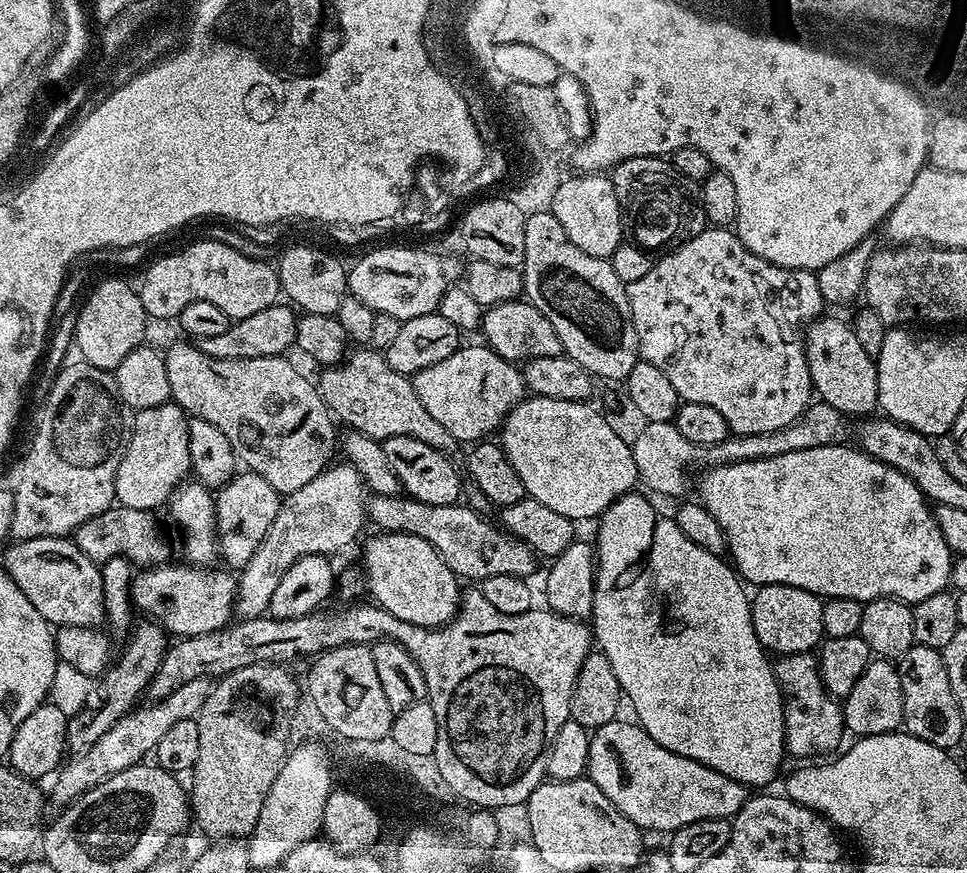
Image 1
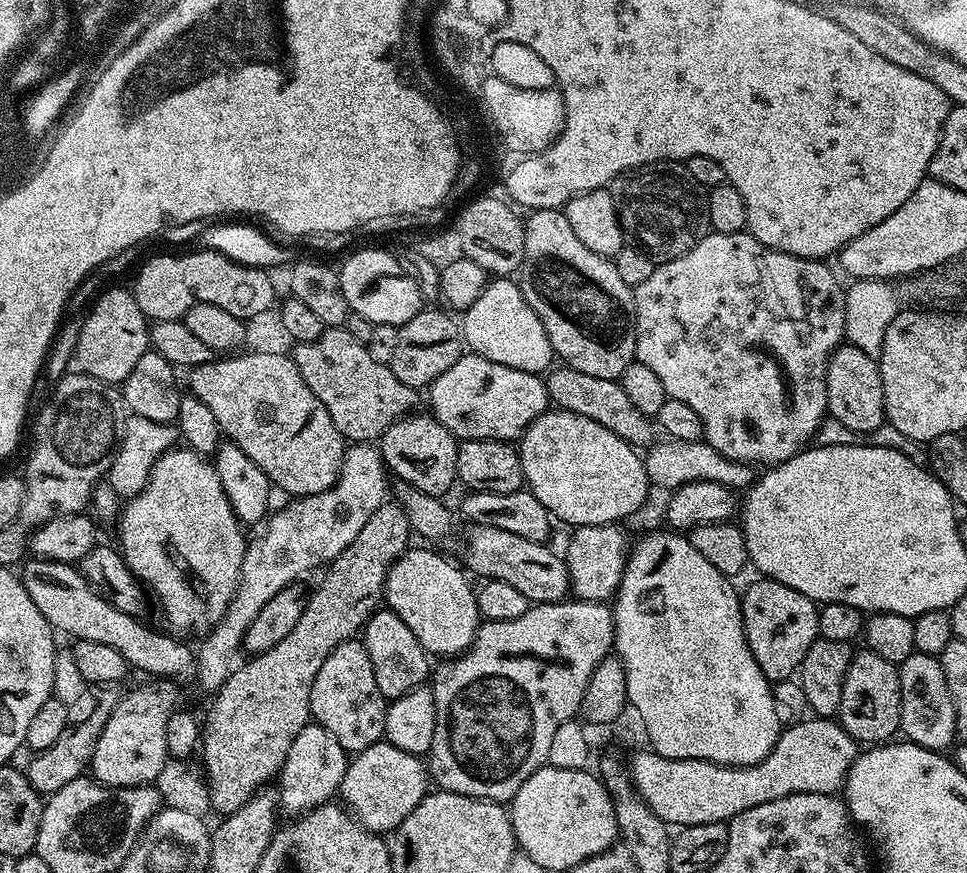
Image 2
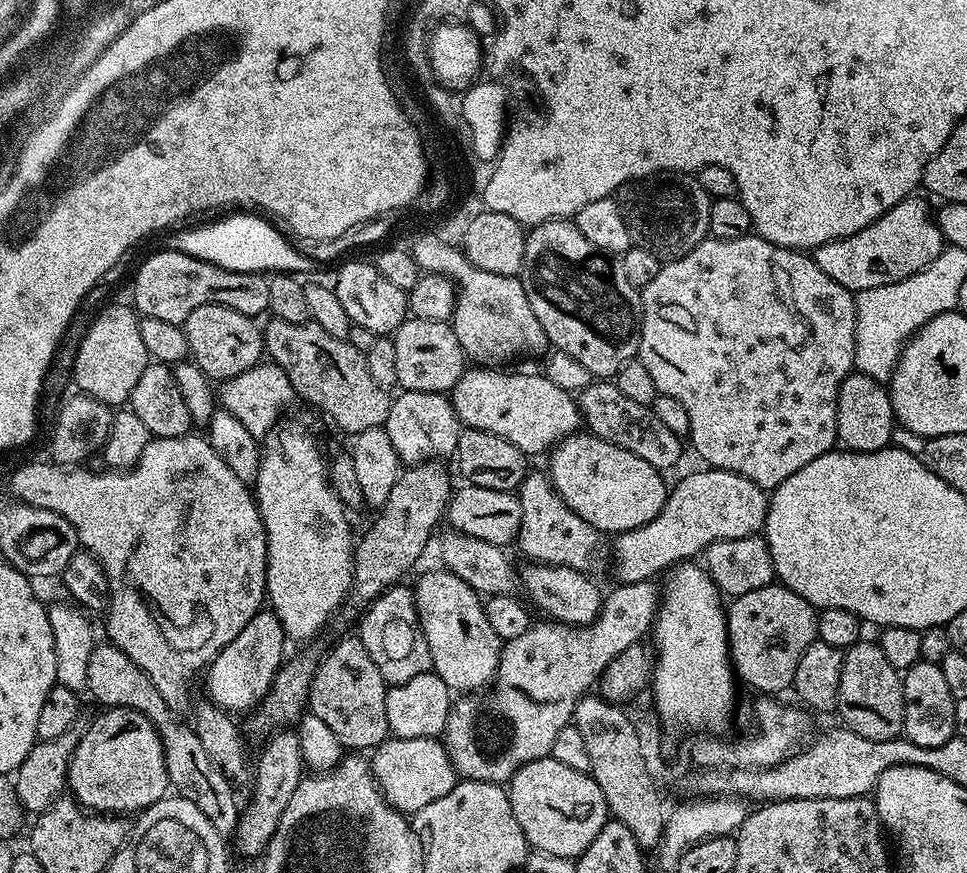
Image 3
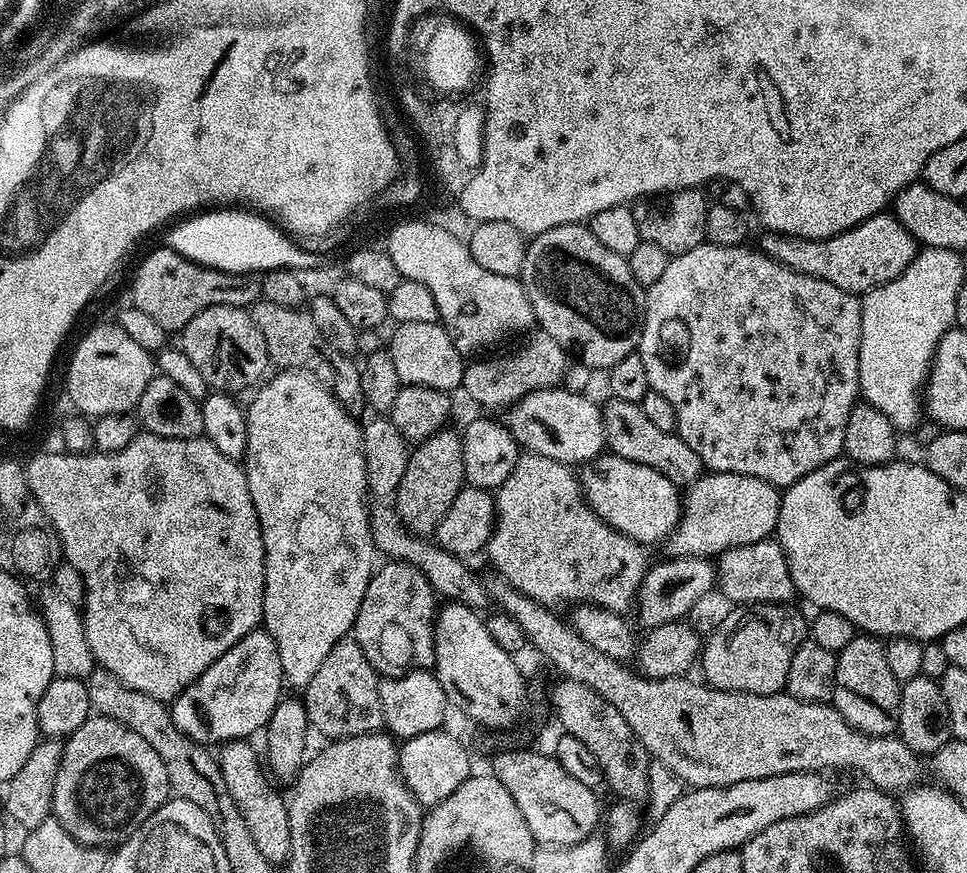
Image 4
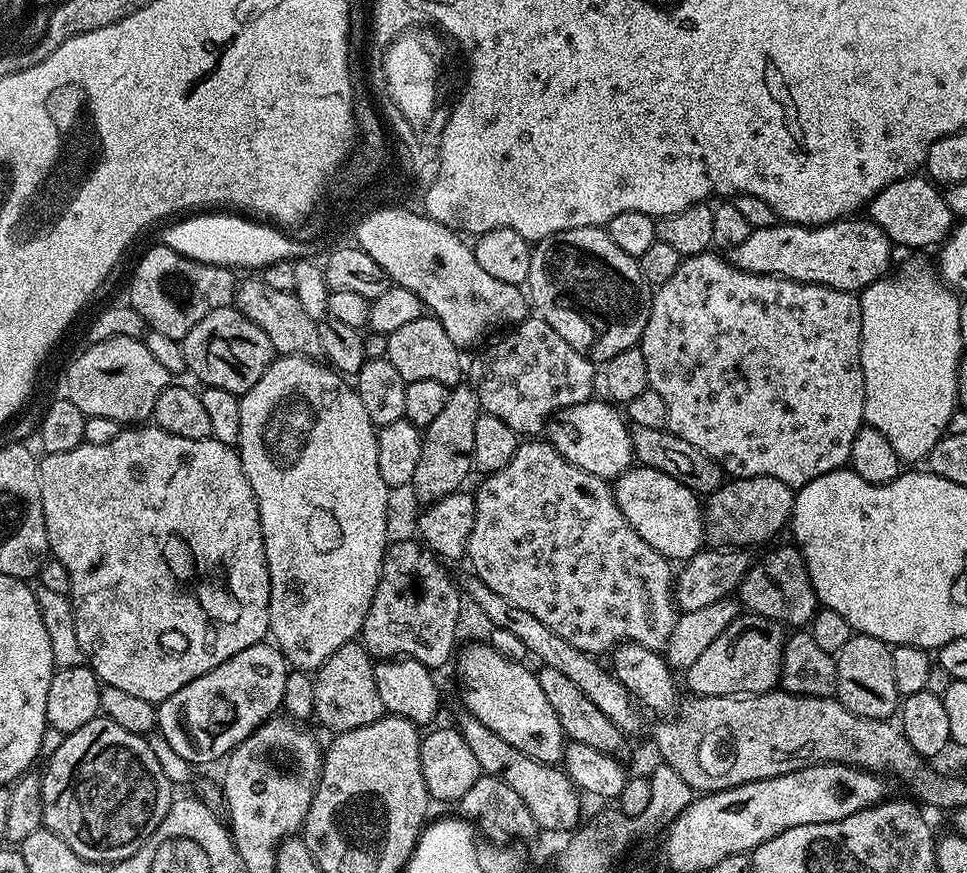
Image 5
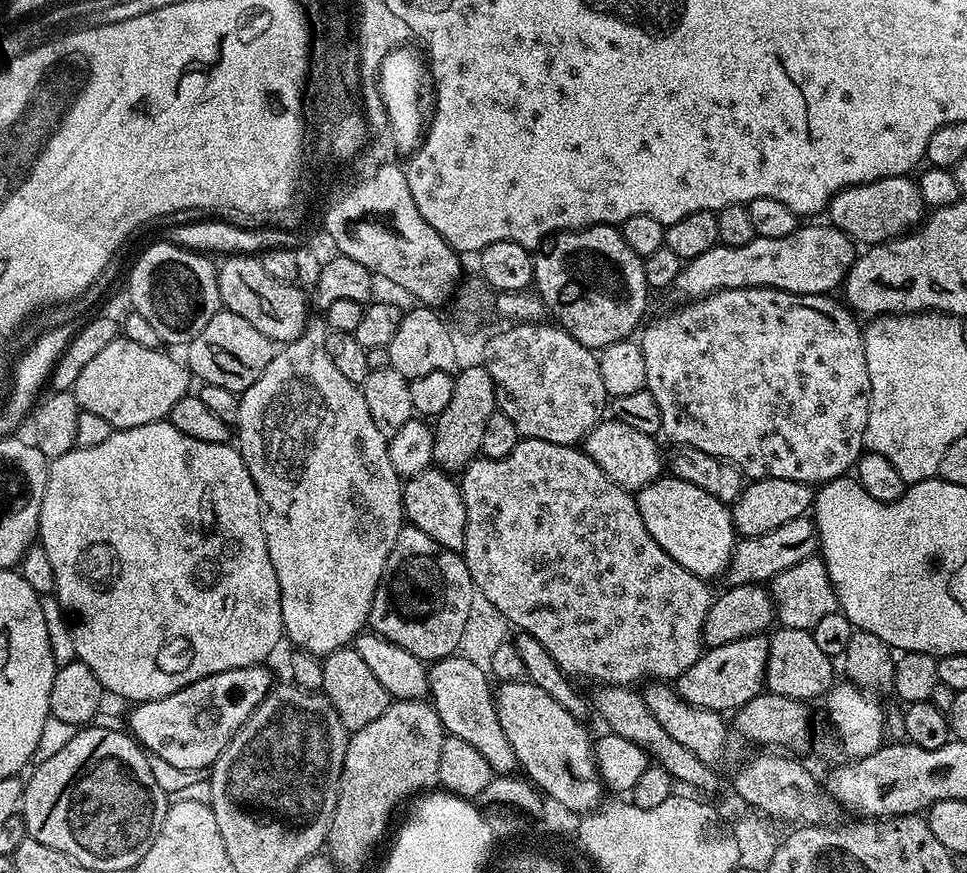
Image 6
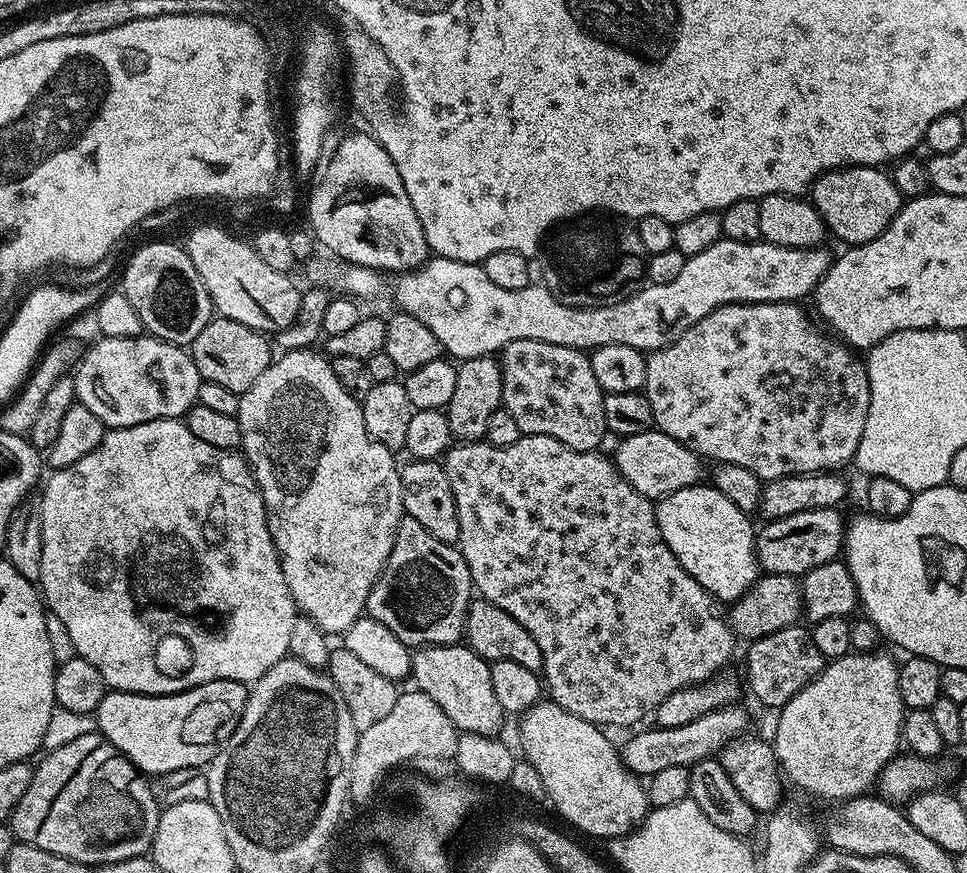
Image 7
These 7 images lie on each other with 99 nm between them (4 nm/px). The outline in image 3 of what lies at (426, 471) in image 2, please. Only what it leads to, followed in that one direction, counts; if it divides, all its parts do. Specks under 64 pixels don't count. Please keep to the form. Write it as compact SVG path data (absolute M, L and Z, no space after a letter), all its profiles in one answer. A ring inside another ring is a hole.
M422 390L401 391L399 395L393 399L382 427L394 445L401 465L431 464L443 461L443 456L451 457L462 431L461 422L452 409L451 399L442 392Z

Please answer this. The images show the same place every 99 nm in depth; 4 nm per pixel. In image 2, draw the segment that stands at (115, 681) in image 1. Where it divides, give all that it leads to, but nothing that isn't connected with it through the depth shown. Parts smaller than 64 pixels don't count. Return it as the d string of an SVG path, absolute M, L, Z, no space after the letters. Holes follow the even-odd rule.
M87 685L82 695L68 705L67 726L59 734L58 741L46 750L35 753L28 768L26 767L27 778L37 792L44 796L52 795L87 771L93 758L94 746L97 745L97 739L101 736L117 699L117 693L112 693L111 689L103 685Z

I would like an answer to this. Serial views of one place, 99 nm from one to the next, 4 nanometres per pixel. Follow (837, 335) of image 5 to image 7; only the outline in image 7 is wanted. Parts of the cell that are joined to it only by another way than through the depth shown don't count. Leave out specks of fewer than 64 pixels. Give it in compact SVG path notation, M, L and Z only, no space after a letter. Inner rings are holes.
M796 302L787 304L727 304L714 310L698 321L686 334L682 334L664 348L648 356L648 369L643 391L654 410L654 425L670 438L682 442L690 451L705 461L734 463L753 471L760 481L777 480L783 476L801 476L811 472L835 472L843 469L843 464L851 465L856 459L858 442L862 442L862 430L866 430L866 418L870 410L870 378L863 359L843 340L829 334L811 315L800 309Z

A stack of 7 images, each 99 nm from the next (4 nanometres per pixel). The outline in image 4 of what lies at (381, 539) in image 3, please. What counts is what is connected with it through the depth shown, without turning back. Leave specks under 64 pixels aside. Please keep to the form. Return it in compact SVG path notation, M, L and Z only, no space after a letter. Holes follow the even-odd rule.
M445 426L411 449L406 462L406 474L402 474L402 482L398 482L394 497L396 513L408 531L420 537L431 537L446 510L450 510L450 502L458 498L465 484L460 432L452 429L452 426Z

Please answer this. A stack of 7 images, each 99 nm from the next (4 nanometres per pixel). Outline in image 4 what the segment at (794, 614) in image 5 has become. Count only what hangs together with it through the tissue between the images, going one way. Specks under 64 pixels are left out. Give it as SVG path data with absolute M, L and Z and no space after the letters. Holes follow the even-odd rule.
M775 538L750 542L750 546L734 546L727 548L715 561L716 583L721 592L736 606L745 604L787 604L797 599L798 593L794 586L794 578L790 578L790 566L786 562L786 554L782 550L780 541Z

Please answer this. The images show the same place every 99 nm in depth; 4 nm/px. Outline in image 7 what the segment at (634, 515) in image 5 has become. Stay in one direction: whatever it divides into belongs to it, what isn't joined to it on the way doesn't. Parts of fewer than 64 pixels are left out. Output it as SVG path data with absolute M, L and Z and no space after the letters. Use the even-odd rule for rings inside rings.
M701 482L674 490L656 504L658 530L680 565L717 602L742 600L762 575L756 560L757 529L743 512L711 483Z

